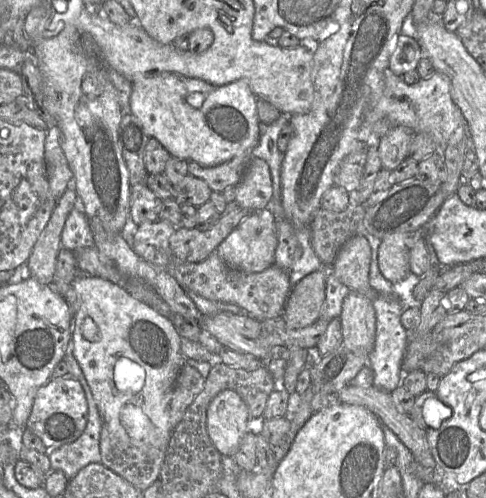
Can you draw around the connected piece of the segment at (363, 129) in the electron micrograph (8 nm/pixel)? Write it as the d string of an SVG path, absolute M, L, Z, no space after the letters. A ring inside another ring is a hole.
M387 67L384 83L381 98L366 112L359 129L358 141L365 142L368 148L378 147L380 139L395 126L405 126L414 134L430 134L437 144L436 152L443 153L448 144L458 144L468 135L468 124L452 99L449 79L445 74L435 71L429 78L421 78L417 83L408 85Z

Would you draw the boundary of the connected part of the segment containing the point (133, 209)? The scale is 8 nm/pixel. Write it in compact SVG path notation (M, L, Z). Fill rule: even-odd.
M138 184L130 188L130 217L133 222L139 226L145 222L158 220L162 200L144 184Z

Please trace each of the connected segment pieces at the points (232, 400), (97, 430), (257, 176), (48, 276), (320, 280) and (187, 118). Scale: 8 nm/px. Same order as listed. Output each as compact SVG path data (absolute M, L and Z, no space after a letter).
M225 389L210 402L206 414L207 431L217 450L233 456L243 435L249 431L249 410L240 395Z
M71 338L69 349L63 359L68 364L68 374L79 380L84 389L88 403L87 424L78 439L50 450L49 453L51 471L61 470L68 480L88 464L101 462L100 435L102 429L101 418L92 391L78 361L72 353L72 347L73 339Z
M252 158L241 181L235 186L235 202L240 208L260 211L272 198L273 188L268 164Z
M69 186L58 199L50 219L35 243L26 263L30 275L41 284L50 285L53 281L58 253L61 248L61 235L70 211L76 207L78 195Z
M330 268L310 273L291 290L282 317L291 329L301 329L314 324L320 316L325 301L326 277Z
M163 72L135 79L131 84L130 114L173 158L212 167L251 152L258 142L257 96L246 79L217 86L202 79Z

